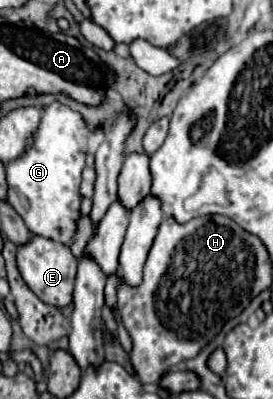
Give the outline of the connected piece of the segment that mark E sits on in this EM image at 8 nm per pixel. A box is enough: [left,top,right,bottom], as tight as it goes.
[17,234,77,306]

